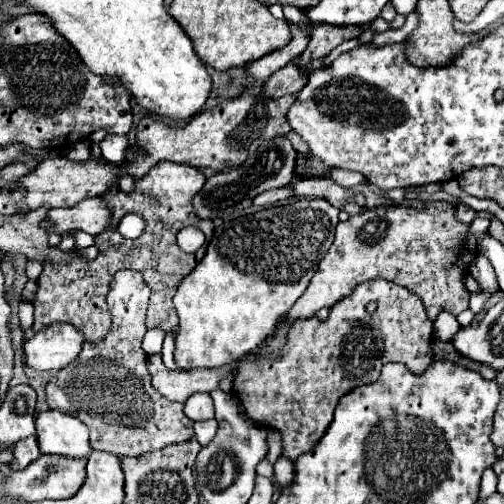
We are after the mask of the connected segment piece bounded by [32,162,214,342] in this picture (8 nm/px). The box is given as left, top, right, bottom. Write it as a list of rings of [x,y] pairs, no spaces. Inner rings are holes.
[[[158,162],[152,170],[148,170],[148,174],[134,180],[132,194],[124,194],[122,190],[116,190],[116,186],[110,186],[110,190],[106,190],[104,194],[106,204],[110,206],[110,230],[102,230],[100,236],[94,236],[100,254],[94,260],[74,256],[68,262],[44,264],[44,270],[38,278],[38,292],[32,302],[34,304],[32,328],[38,332],[52,322],[70,322],[86,334],[86,340],[98,342],[110,330],[110,312],[106,308],[110,280],[114,272],[118,272],[120,268],[130,268],[142,272],[146,284],[152,290],[146,326],[162,328],[164,332],[174,332],[178,328],[178,314],[172,304],[176,288],[180,280],[186,274],[190,274],[206,254],[206,244],[194,254],[184,254],[176,244],[176,234],[186,226],[196,226],[206,234],[206,240],[210,240],[214,230],[212,220],[198,218],[192,206],[192,198],[194,194],[198,194],[198,190],[202,190],[204,182],[206,176],[198,168],[174,162]],[[128,212],[140,214],[146,222],[144,232],[134,240],[122,238],[120,232],[116,230],[120,218]]]

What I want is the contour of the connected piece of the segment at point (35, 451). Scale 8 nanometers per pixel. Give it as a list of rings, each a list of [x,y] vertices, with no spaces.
[[[30,436],[14,446],[14,466],[18,470],[26,468],[30,462],[34,462],[40,456],[40,448],[36,442],[36,436]]]

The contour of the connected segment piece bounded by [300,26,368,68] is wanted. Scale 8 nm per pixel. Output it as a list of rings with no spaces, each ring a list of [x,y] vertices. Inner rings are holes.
[[[312,26],[310,44],[300,56],[302,68],[308,68],[312,60],[322,60],[332,48],[336,48],[344,40],[360,36],[366,28],[368,26]]]

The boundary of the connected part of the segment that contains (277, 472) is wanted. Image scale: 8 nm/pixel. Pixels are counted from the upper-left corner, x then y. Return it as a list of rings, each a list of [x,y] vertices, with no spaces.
[[[280,456],[278,462],[274,464],[274,480],[280,486],[280,490],[290,486],[294,482],[294,462],[286,460],[284,456]]]

